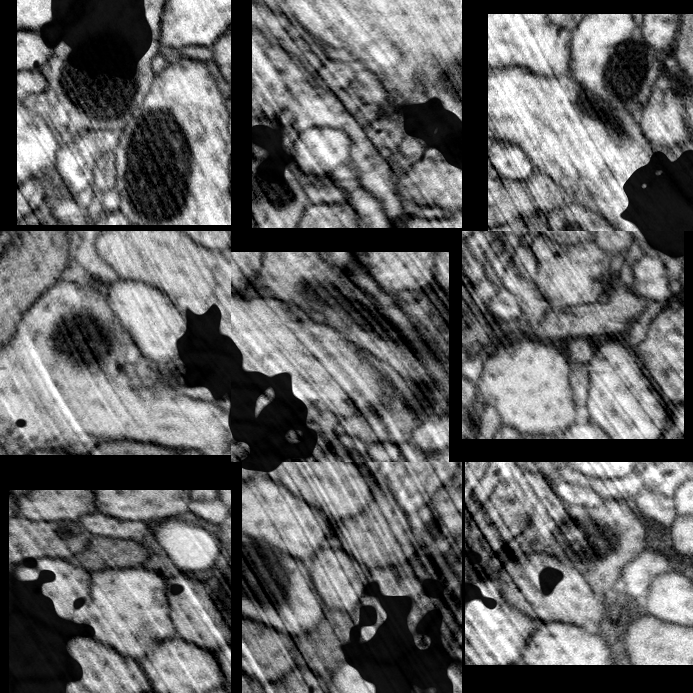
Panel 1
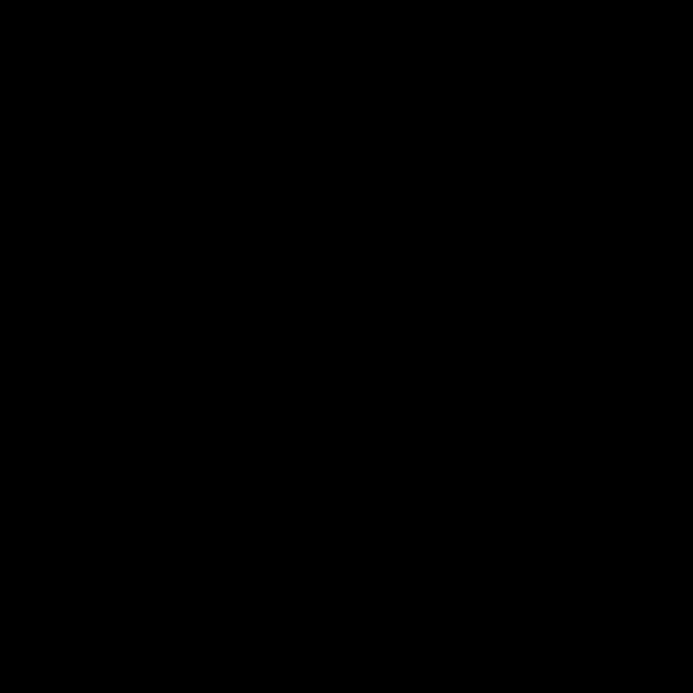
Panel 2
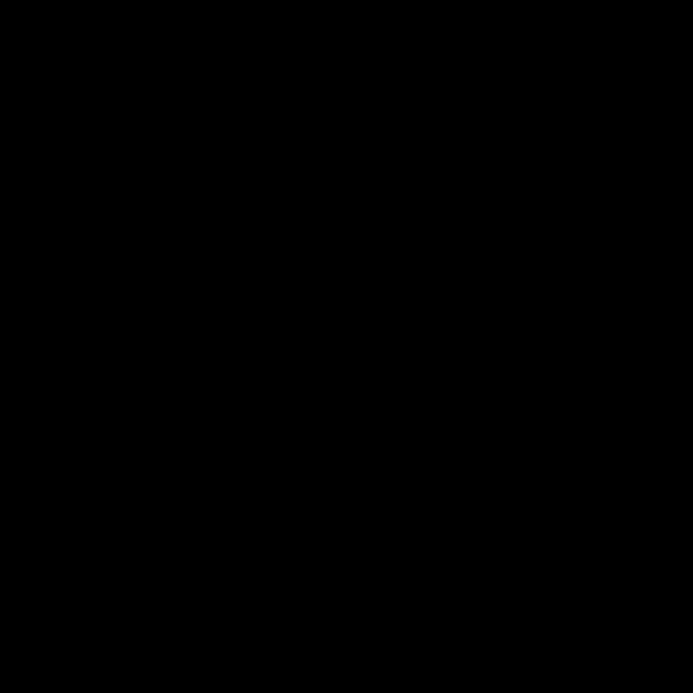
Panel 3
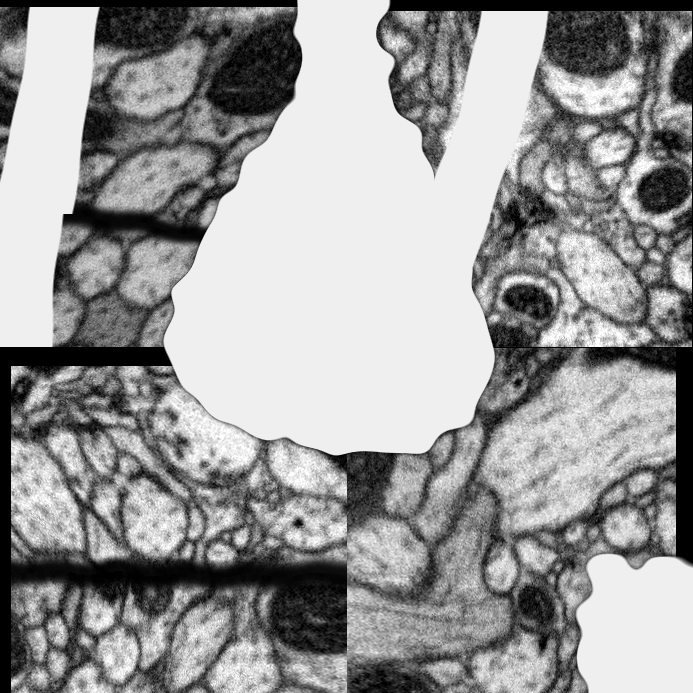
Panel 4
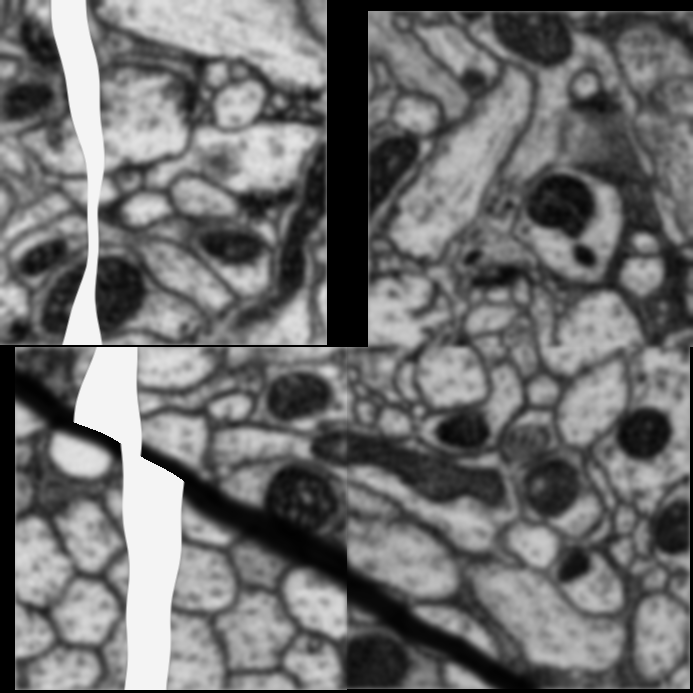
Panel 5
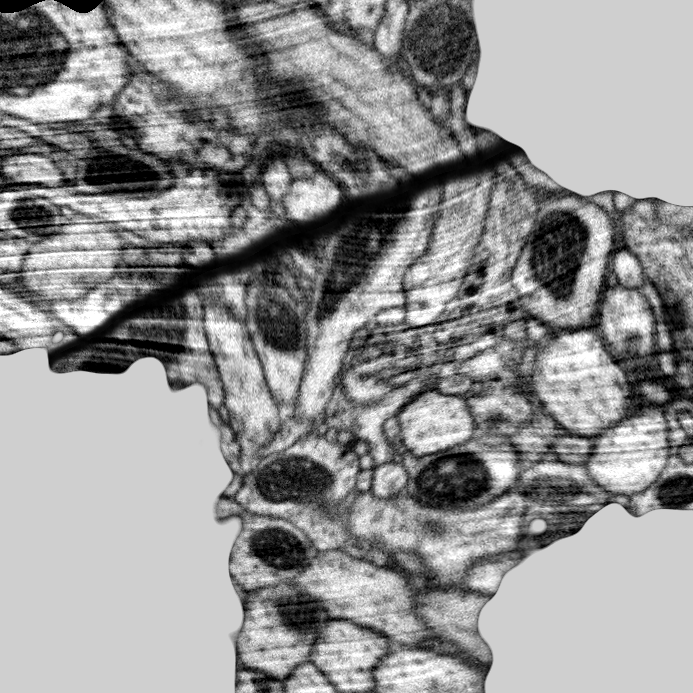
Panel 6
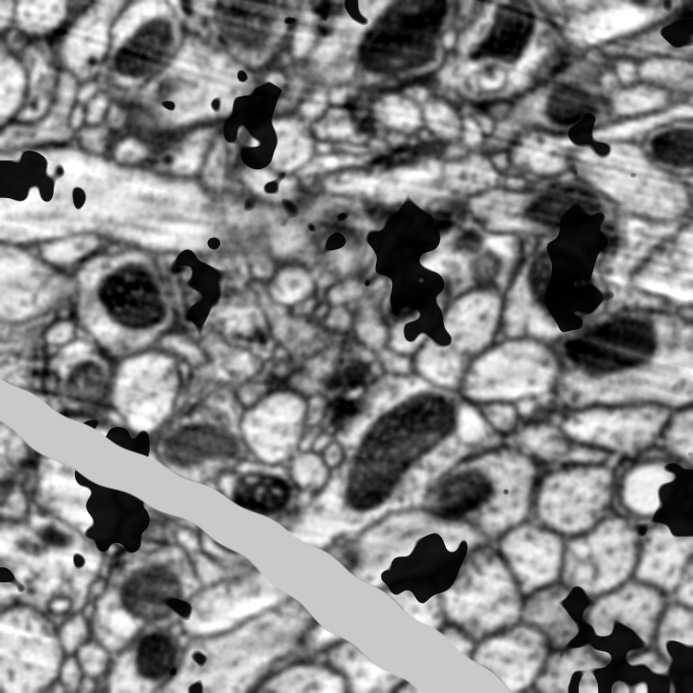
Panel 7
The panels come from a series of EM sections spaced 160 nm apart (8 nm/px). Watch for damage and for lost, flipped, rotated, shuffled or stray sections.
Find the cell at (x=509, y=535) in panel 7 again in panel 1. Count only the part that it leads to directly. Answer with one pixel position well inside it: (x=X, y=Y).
(x=338, y=581)

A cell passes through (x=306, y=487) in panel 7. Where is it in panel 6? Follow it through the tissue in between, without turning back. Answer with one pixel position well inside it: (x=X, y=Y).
(x=388, y=480)

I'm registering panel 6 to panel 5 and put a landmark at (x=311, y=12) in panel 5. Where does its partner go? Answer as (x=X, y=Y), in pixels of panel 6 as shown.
(x=371, y=112)

